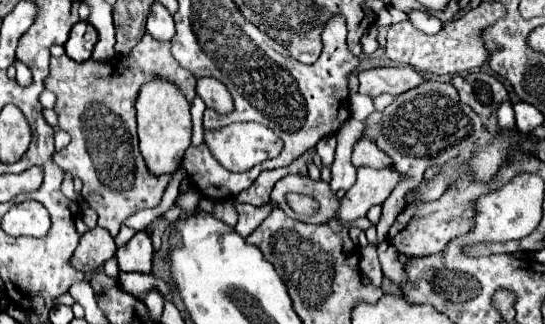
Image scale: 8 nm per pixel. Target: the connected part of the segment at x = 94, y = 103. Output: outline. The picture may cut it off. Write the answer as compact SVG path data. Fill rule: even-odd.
M145 34L141 42L125 56L115 58L109 62L75 62L69 56L51 58L49 74L45 78L45 88L51 90L57 96L55 102L55 114L57 114L57 128L67 132L71 136L71 142L67 148L55 152L57 164L65 170L69 170L73 176L83 180L83 198L85 202L99 214L99 226L109 230L111 236L117 236L121 222L145 208L155 208L161 202L163 196L163 182L149 182L149 170L145 166L137 166L137 124L135 124L135 100L139 94L139 88L153 80L153 76L161 76L163 80L173 82L179 86L181 94L193 102L195 98L195 76L187 70L183 70L171 56L171 42L155 40L151 34Z

